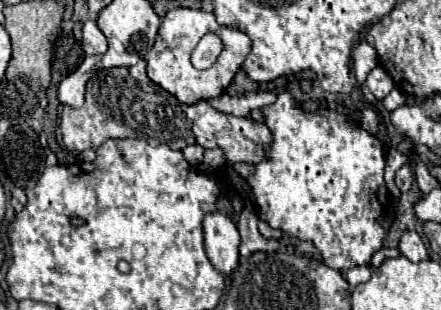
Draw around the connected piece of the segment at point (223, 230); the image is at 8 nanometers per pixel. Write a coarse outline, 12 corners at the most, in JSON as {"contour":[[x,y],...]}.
{"contour":[[221,212],[203,220],[205,252],[221,274],[239,262],[239,232]]}

